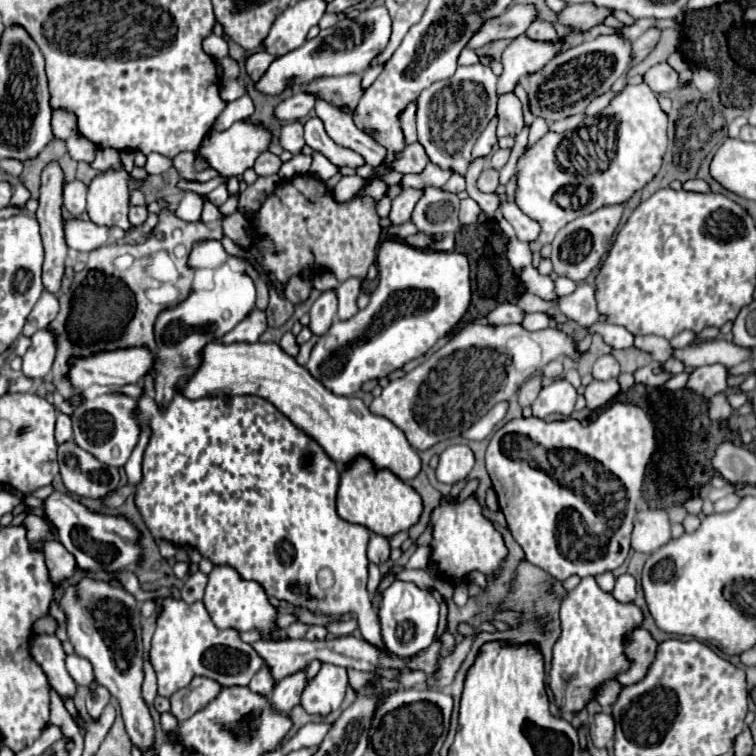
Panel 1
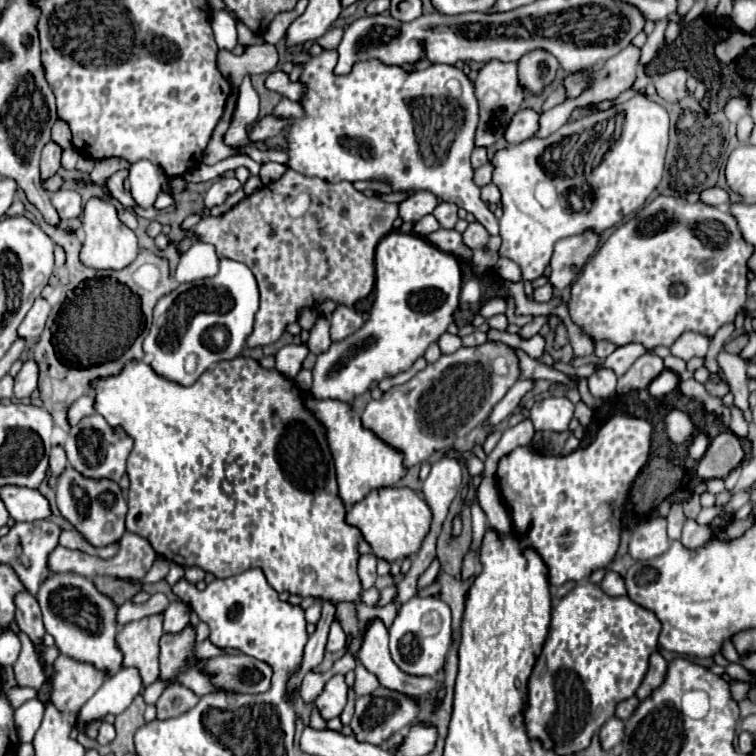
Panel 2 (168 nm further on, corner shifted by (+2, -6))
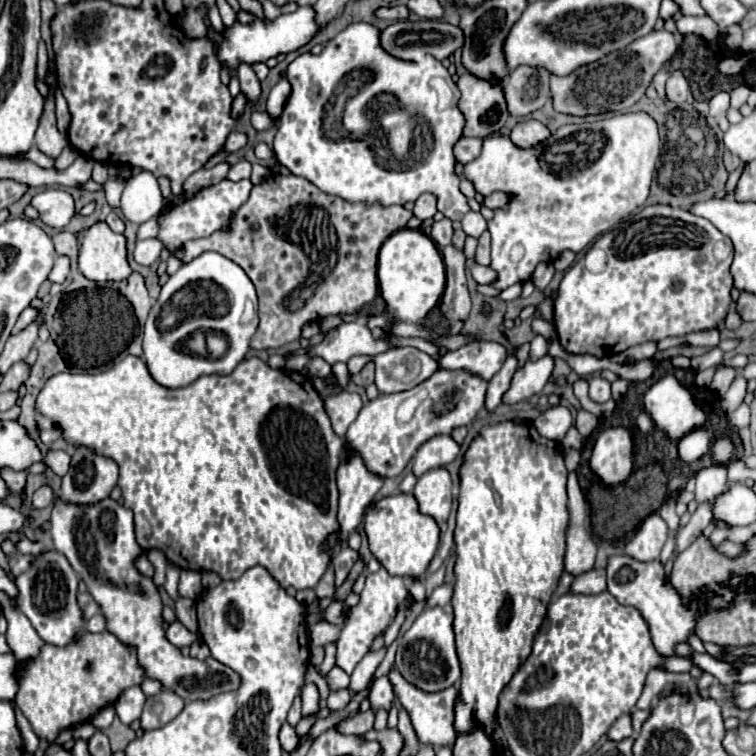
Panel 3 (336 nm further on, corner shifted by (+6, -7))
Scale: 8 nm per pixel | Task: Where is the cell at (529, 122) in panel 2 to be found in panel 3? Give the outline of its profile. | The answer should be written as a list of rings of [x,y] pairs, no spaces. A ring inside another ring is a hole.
[[[524,120],[524,122],[518,122],[512,128],[510,140],[516,146],[520,146],[520,148],[530,148],[530,146],[546,140],[546,136],[550,136],[550,130],[542,122],[538,122],[538,120]]]

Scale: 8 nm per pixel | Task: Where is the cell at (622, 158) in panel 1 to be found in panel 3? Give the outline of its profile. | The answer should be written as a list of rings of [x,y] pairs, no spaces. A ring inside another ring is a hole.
[[[466,72],[456,84],[462,94],[458,106],[462,106],[462,114],[466,118],[464,136],[485,138],[482,154],[464,166],[464,176],[474,182],[474,188],[480,194],[492,194],[494,190],[508,194],[508,204],[500,210],[494,210],[494,218],[488,222],[488,230],[492,234],[490,268],[498,272],[498,280],[494,282],[496,288],[504,290],[516,282],[530,280],[540,262],[552,262],[562,250],[580,252],[590,242],[594,242],[596,236],[610,232],[624,216],[646,202],[662,150],[658,122],[650,114],[628,112],[598,122],[566,124],[552,132],[542,144],[524,150],[514,146],[509,136],[498,133],[510,118],[500,82],[492,84],[490,80]]]

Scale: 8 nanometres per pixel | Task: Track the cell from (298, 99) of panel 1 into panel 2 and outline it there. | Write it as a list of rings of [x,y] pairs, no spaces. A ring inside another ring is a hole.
[[[268,115],[262,121],[254,123],[254,127],[248,131],[248,139],[250,141],[266,141],[268,137],[278,135],[286,127],[286,123],[288,121],[284,121],[284,119],[278,119],[274,115]]]

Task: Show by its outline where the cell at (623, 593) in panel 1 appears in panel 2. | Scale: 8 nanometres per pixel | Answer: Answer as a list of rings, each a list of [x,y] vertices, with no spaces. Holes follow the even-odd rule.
[[[606,571],[604,579],[600,581],[600,589],[602,589],[606,595],[610,595],[610,597],[626,595],[624,581],[622,581],[622,577],[620,577],[616,571]]]

